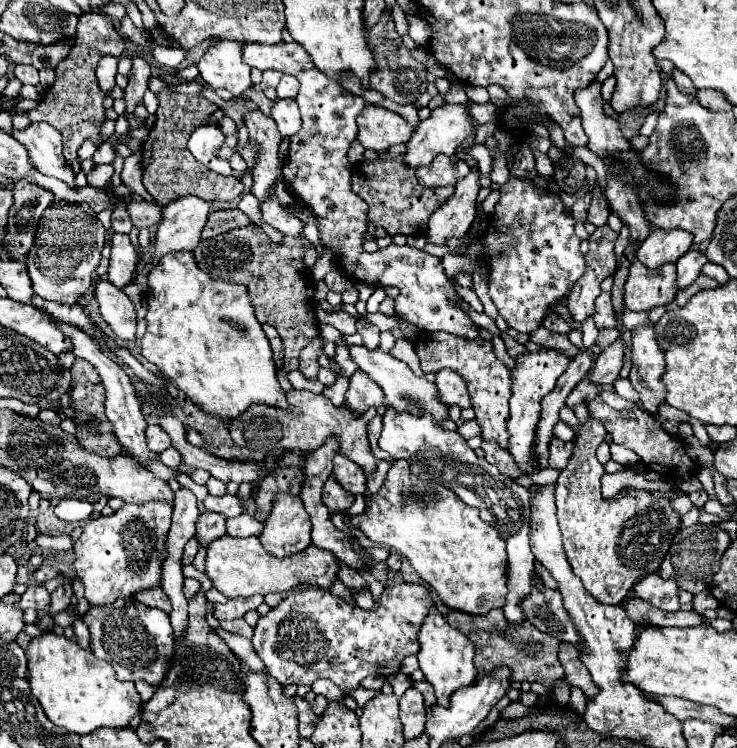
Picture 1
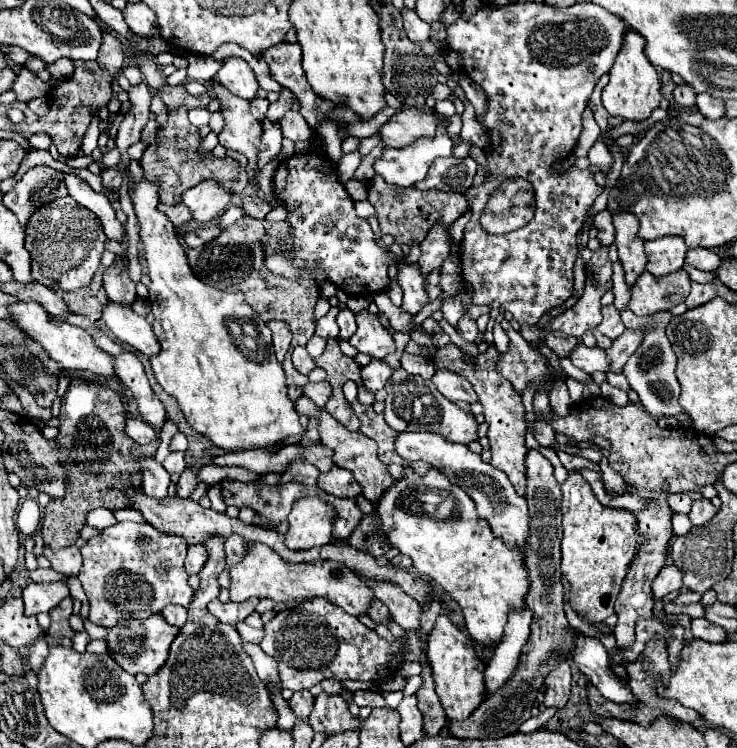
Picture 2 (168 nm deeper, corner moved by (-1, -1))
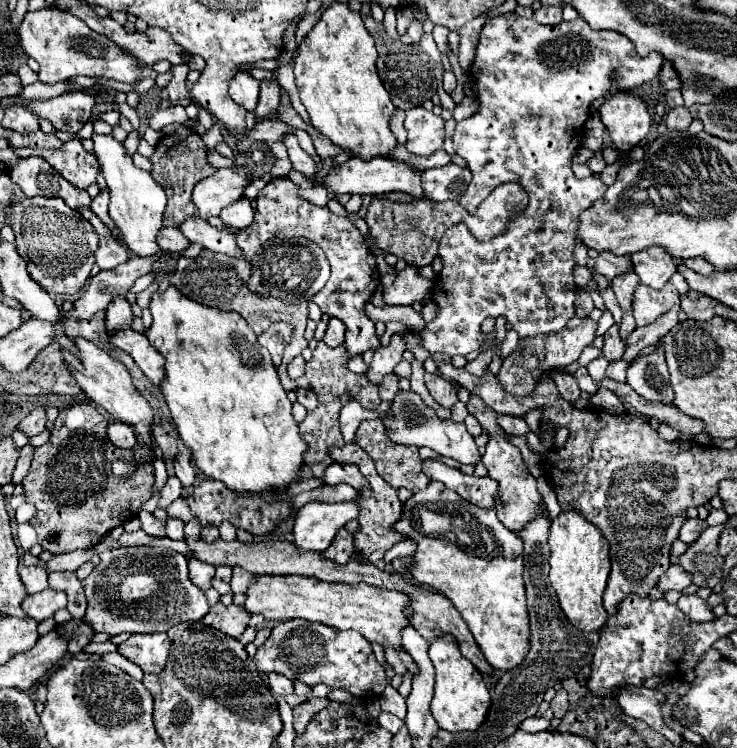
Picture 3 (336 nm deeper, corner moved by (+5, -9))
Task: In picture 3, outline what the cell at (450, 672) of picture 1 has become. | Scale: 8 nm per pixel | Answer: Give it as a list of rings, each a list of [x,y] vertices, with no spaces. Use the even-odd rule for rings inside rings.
[[[444,634],[436,638],[428,648],[430,660],[436,668],[436,686],[434,686],[434,700],[432,700],[432,716],[440,724],[440,728],[448,732],[462,732],[462,730],[476,730],[488,712],[490,692],[484,684],[482,674],[476,666],[466,660],[456,644],[452,634]]]

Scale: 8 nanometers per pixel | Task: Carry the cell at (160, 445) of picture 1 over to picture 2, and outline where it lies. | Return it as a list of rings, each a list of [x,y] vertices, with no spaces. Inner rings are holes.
[[[126,418],[126,434],[138,444],[150,444],[158,440],[156,430],[140,418]]]

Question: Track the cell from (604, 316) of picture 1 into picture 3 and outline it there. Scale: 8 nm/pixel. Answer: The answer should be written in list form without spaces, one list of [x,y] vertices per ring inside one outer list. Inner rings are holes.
[[[614,324],[614,326],[610,326],[608,332],[604,334],[602,354],[604,354],[604,358],[606,358],[608,362],[612,362],[612,360],[618,360],[618,358],[622,356],[622,352],[624,352],[624,342],[622,342],[622,338],[620,338],[620,334],[618,334],[618,326]]]

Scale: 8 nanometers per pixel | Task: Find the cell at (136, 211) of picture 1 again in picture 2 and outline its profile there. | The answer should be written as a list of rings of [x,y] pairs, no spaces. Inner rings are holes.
[[[160,204],[160,210],[164,210],[164,214],[172,220],[174,226],[184,226],[186,222],[192,222],[190,210],[184,204],[176,204],[176,206],[164,206],[164,204]]]

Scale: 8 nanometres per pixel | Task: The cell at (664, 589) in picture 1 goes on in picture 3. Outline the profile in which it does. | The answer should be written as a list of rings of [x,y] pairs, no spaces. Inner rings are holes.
[[[672,564],[668,568],[668,572],[664,572],[664,576],[660,576],[656,586],[660,592],[668,592],[668,590],[682,592],[690,584],[690,580],[692,580],[692,576],[688,576],[688,572],[684,572],[678,564]]]

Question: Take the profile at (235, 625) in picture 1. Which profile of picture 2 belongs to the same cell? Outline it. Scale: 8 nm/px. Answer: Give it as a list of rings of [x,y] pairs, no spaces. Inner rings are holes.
[[[244,642],[244,650],[250,654],[250,658],[254,662],[254,668],[258,672],[258,678],[264,684],[276,684],[278,688],[282,688],[282,684],[278,684],[278,666],[276,666],[276,662],[270,656],[266,656],[258,644]]]

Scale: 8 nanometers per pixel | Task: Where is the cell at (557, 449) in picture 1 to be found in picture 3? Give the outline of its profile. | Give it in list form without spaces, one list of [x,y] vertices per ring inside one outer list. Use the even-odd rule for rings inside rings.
[[[500,416],[500,426],[510,436],[526,436],[530,432],[530,426],[526,424],[526,420],[516,416]]]

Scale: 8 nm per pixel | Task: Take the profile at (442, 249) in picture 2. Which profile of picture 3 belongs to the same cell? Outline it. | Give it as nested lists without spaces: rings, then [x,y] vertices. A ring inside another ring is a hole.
[[[406,266],[402,272],[398,272],[392,286],[384,290],[386,304],[412,304],[416,300],[426,300],[430,296],[432,282],[422,278],[418,272],[418,266]]]

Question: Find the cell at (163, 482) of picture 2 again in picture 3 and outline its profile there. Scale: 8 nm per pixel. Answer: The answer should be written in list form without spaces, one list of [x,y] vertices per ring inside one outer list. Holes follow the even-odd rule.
[[[140,510],[140,512],[138,512],[138,518],[140,518],[142,528],[144,528],[146,534],[150,534],[150,536],[166,536],[166,532],[164,532],[164,522],[160,522],[152,512]]]

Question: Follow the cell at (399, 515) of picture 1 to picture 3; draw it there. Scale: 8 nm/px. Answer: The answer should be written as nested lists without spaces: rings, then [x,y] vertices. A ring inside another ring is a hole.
[[[430,482],[424,490],[416,492],[404,502],[402,518],[392,524],[392,530],[416,542],[418,548],[412,554],[412,562],[408,564],[410,574],[420,586],[444,594],[458,608],[490,666],[506,672],[520,664],[528,652],[528,612],[522,582],[522,540],[496,518],[496,512],[484,512],[456,496],[452,490],[444,488],[444,484]]]

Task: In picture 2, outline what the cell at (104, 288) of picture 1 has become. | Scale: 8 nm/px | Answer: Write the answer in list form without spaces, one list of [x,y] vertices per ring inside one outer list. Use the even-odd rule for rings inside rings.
[[[108,302],[104,306],[102,320],[118,340],[134,346],[144,356],[152,358],[160,352],[160,344],[152,330],[152,324],[144,316],[132,312],[132,308]]]

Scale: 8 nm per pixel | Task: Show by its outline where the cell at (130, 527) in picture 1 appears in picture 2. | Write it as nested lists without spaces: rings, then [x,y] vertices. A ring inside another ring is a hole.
[[[118,522],[114,526],[104,528],[100,536],[88,540],[88,544],[82,548],[84,566],[78,572],[78,580],[82,582],[82,588],[90,600],[90,622],[104,628],[112,628],[114,624],[120,624],[130,618],[146,620],[152,614],[160,614],[168,604],[188,608],[196,590],[188,584],[188,574],[184,572],[186,548],[186,540],[162,534],[146,522]]]

